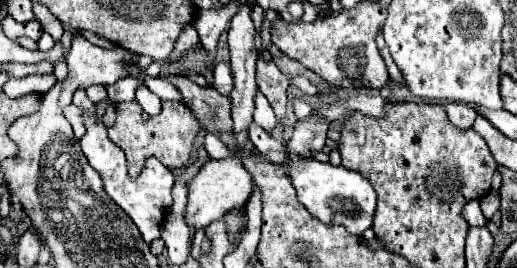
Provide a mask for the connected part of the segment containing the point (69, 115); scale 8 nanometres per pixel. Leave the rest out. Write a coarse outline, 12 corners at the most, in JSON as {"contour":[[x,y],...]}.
{"contour":[[76,105],[64,109],[66,119],[72,123],[76,139],[86,133],[82,123],[82,109]]}

